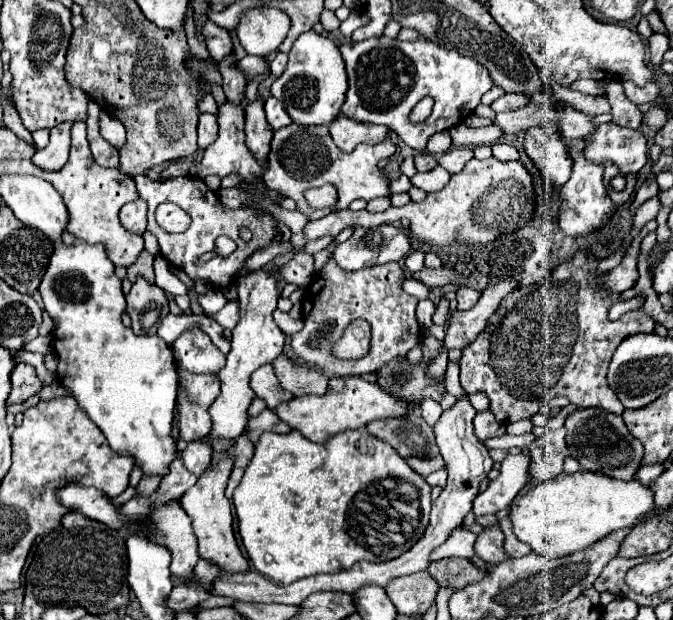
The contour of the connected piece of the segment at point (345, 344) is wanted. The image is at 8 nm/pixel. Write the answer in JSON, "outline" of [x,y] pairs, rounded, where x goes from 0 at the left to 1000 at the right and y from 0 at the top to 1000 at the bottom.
{"outline":[[[529,516],[511,532],[511,542],[499,552],[493,568],[499,568],[505,577],[535,577],[541,568],[547,568],[547,548],[547,519]]]}

